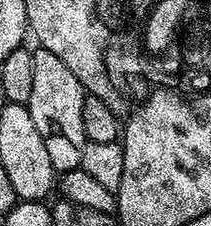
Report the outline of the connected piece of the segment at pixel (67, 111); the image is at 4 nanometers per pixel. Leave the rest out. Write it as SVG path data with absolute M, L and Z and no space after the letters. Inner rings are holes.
M37 48L32 54L34 59L34 83L27 107L34 127L42 134L42 143L46 143L46 152L50 154L50 163L57 174L63 175L71 169L80 168L84 150L84 132L82 131L82 103L86 90L80 80L50 51Z

